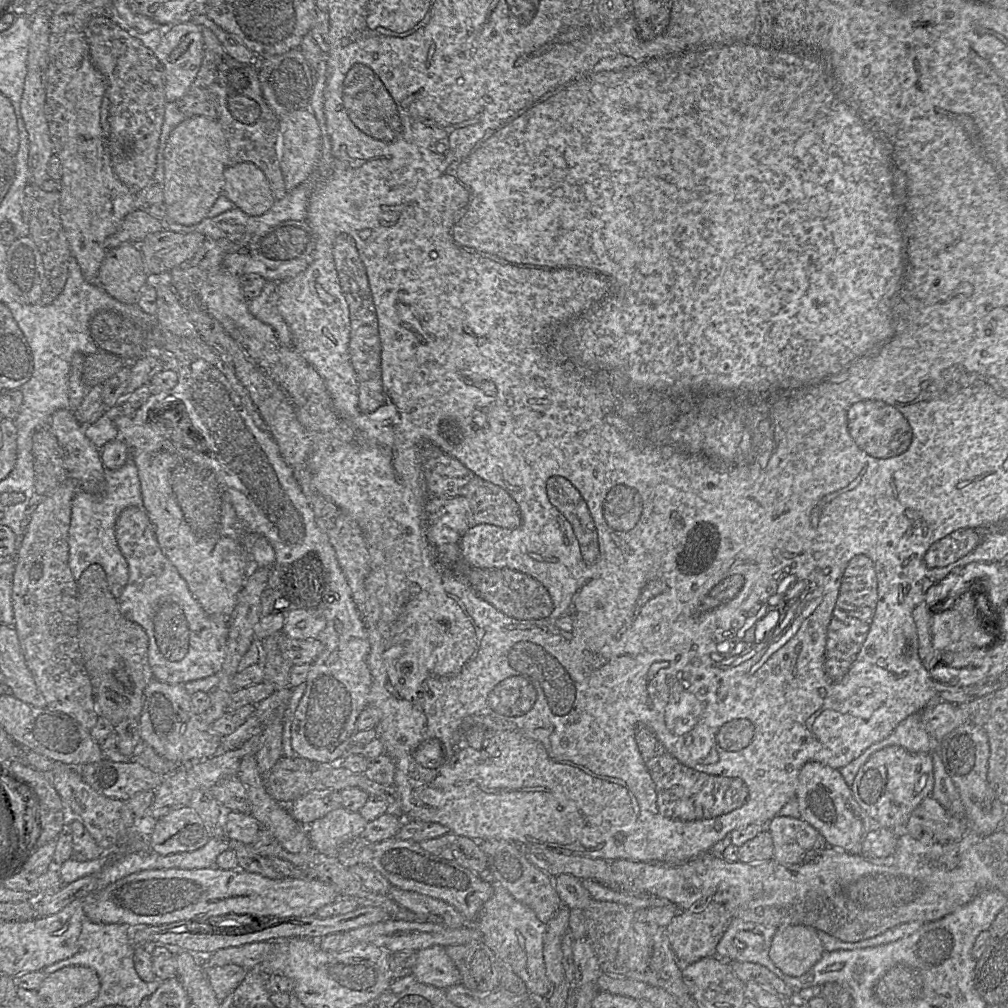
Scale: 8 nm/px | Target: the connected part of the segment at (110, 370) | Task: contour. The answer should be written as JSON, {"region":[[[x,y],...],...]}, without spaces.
{"region":[[[106,351],[86,355],[83,363],[84,384],[88,388],[102,385],[125,365],[124,359]]]}

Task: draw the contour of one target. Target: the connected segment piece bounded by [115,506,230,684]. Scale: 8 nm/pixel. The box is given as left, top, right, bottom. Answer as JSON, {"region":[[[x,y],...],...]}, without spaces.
{"region":[[[131,506],[124,509],[117,519],[115,531],[118,546],[129,566],[129,579],[117,603],[121,614],[139,624],[148,636],[148,661],[154,678],[168,684],[185,684],[218,673],[226,658],[230,617],[209,615],[204,611],[187,582],[162,552],[144,508]]]}

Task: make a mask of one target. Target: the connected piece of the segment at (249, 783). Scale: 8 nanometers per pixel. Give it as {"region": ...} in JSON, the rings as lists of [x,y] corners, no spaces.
{"region":[[[255,755],[246,756],[241,761],[238,778],[244,785],[251,804],[251,815],[260,823],[267,827],[280,842],[282,847],[290,853],[307,852],[311,847],[308,835],[309,825],[302,825],[296,821],[289,811],[288,805],[278,803],[267,793],[264,780],[259,772]]]}

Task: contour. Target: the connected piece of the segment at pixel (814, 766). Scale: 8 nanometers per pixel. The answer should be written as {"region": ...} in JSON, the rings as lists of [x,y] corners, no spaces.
{"region":[[[819,762],[806,763],[799,772],[795,800],[801,819],[815,828],[828,846],[851,854],[861,854],[863,838],[875,823],[854,799],[851,788],[838,769]]]}

